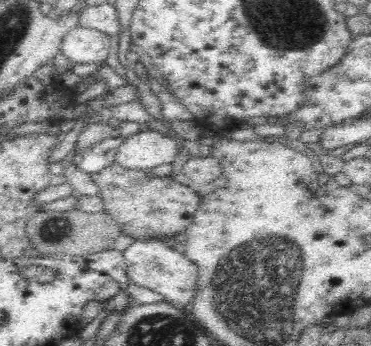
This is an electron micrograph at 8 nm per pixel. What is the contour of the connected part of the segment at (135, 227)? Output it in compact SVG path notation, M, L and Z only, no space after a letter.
M114 163L92 174L92 180L100 188L99 197L104 202L104 213L109 220L119 224L122 234L136 240L164 239L185 231L201 203L195 187L178 183L171 177L148 177L148 172L129 171Z

